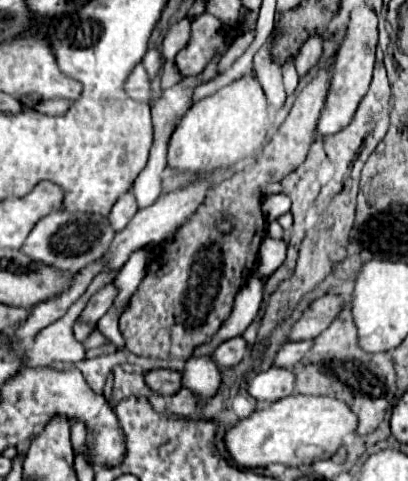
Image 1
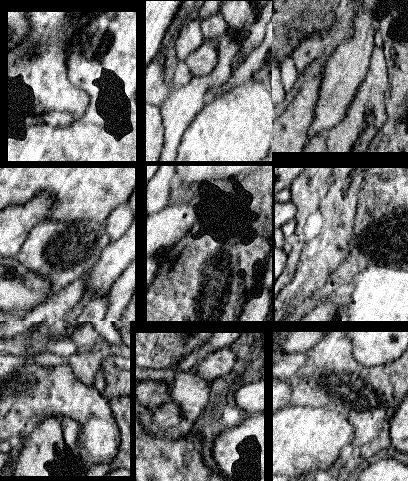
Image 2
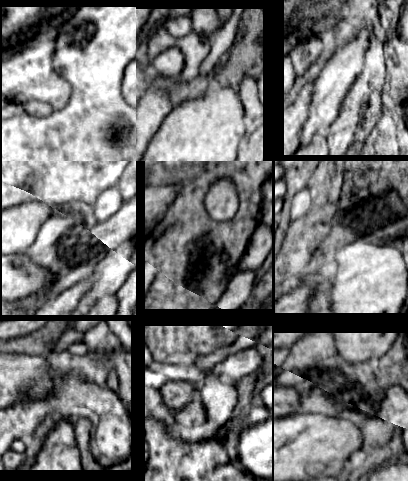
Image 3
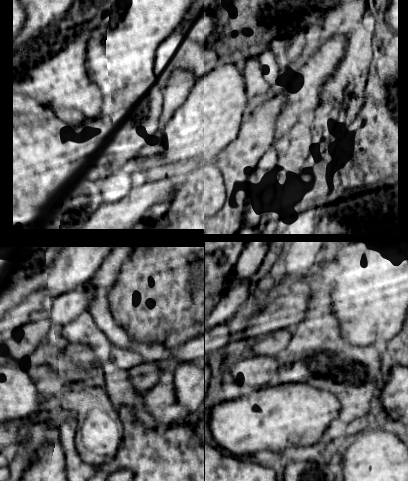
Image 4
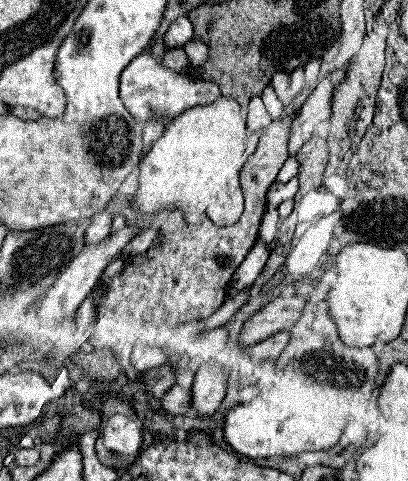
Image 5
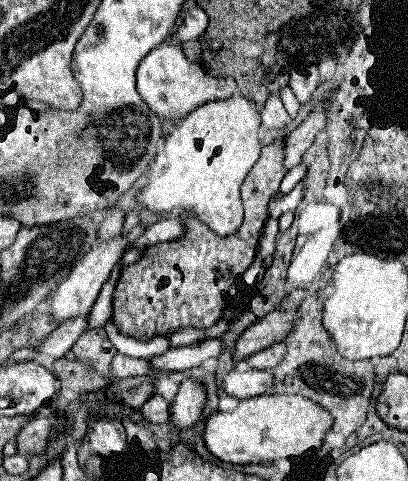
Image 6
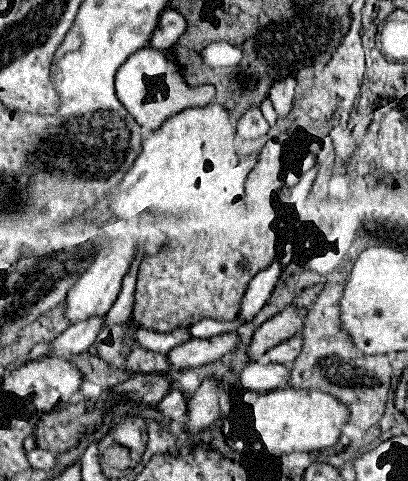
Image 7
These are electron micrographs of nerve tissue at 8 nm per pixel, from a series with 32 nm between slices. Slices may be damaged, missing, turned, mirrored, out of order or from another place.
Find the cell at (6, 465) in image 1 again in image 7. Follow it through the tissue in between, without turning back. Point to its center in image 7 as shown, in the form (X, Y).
(43, 461)

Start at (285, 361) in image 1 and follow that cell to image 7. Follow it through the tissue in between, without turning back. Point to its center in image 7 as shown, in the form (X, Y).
(285, 353)

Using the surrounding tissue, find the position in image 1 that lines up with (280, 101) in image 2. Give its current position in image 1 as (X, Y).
(281, 110)

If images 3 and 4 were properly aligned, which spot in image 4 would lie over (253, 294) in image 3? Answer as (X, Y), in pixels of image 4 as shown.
(252, 298)

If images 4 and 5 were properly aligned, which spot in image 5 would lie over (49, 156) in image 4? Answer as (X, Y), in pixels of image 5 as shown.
(5, 152)

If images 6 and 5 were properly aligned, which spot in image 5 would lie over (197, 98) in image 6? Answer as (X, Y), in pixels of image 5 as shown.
(181, 105)

